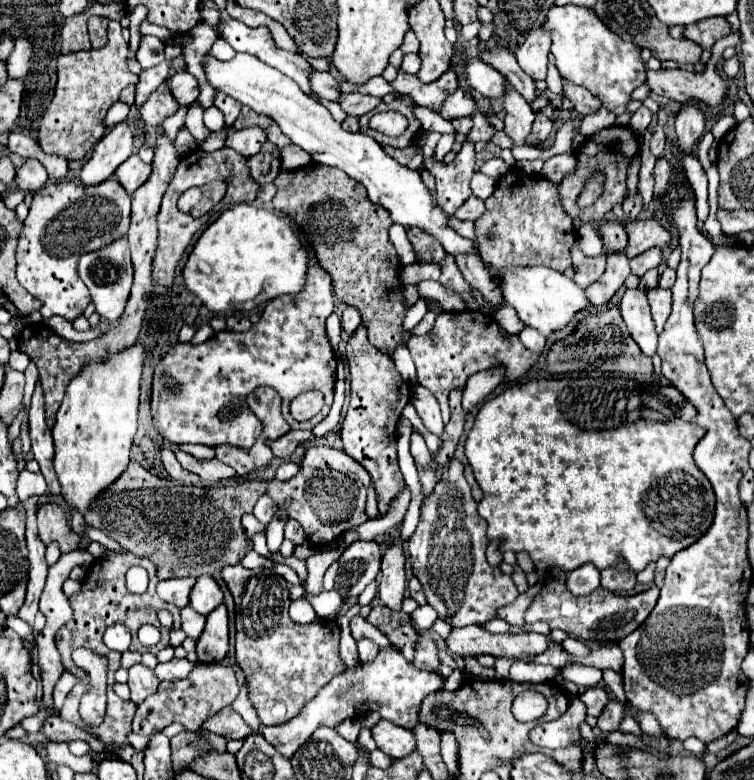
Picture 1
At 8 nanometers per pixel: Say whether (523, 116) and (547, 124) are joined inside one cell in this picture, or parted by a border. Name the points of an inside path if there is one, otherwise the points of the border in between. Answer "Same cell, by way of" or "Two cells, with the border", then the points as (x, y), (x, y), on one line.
Two cells, with the border (531, 145), (530, 142), (528, 142), (528, 138), (531, 136), (531, 131), (533, 128), (536, 113)

